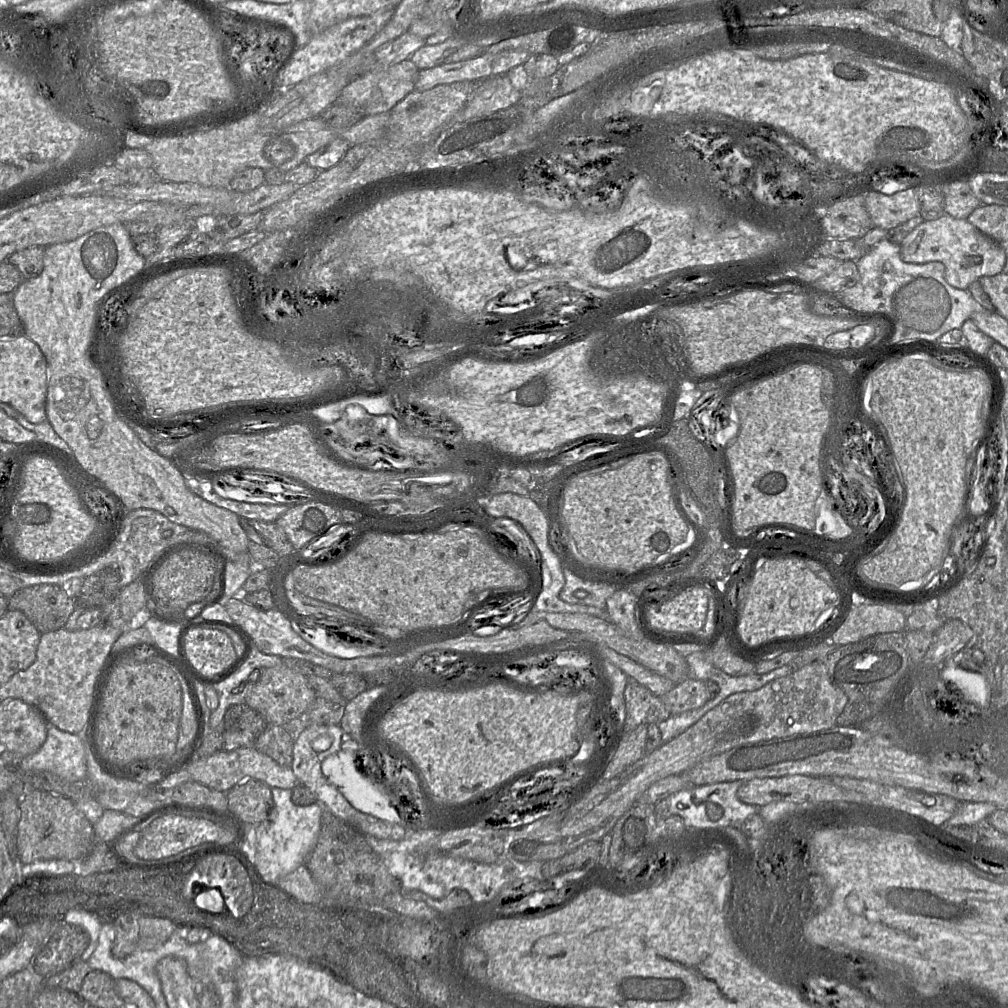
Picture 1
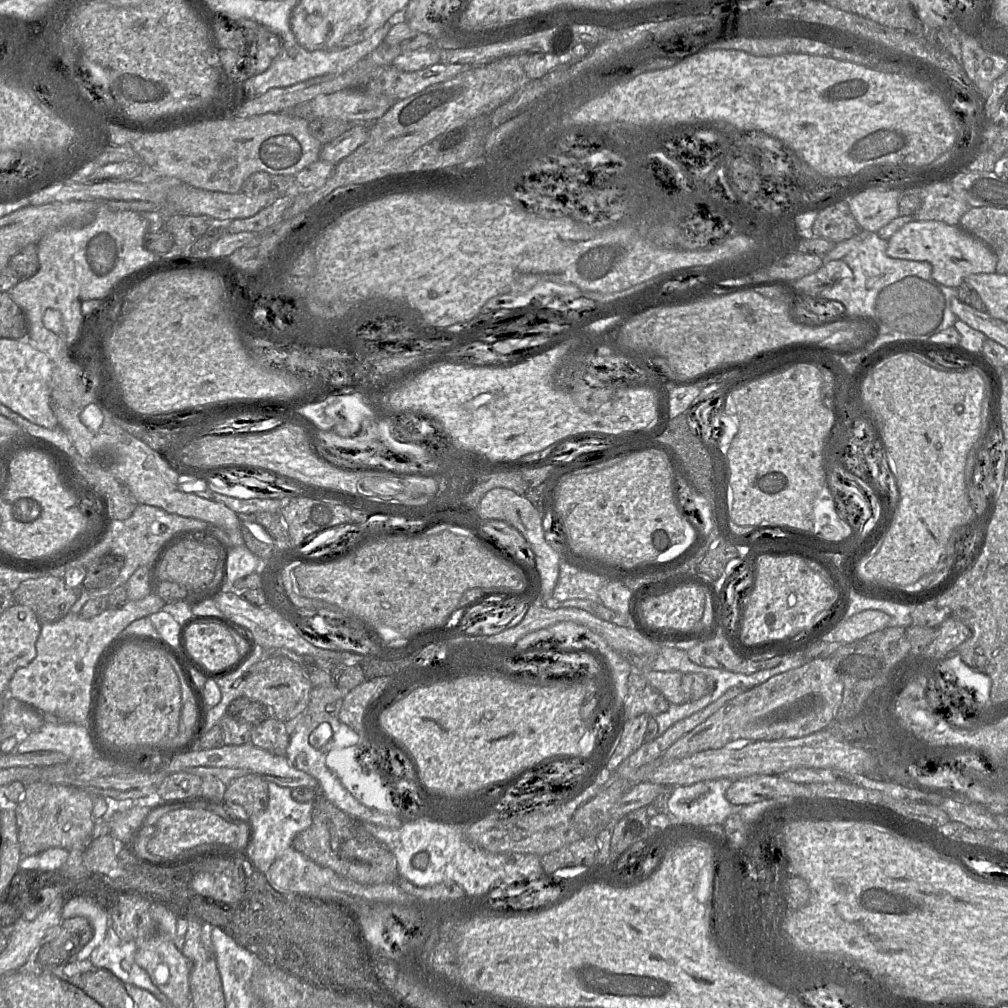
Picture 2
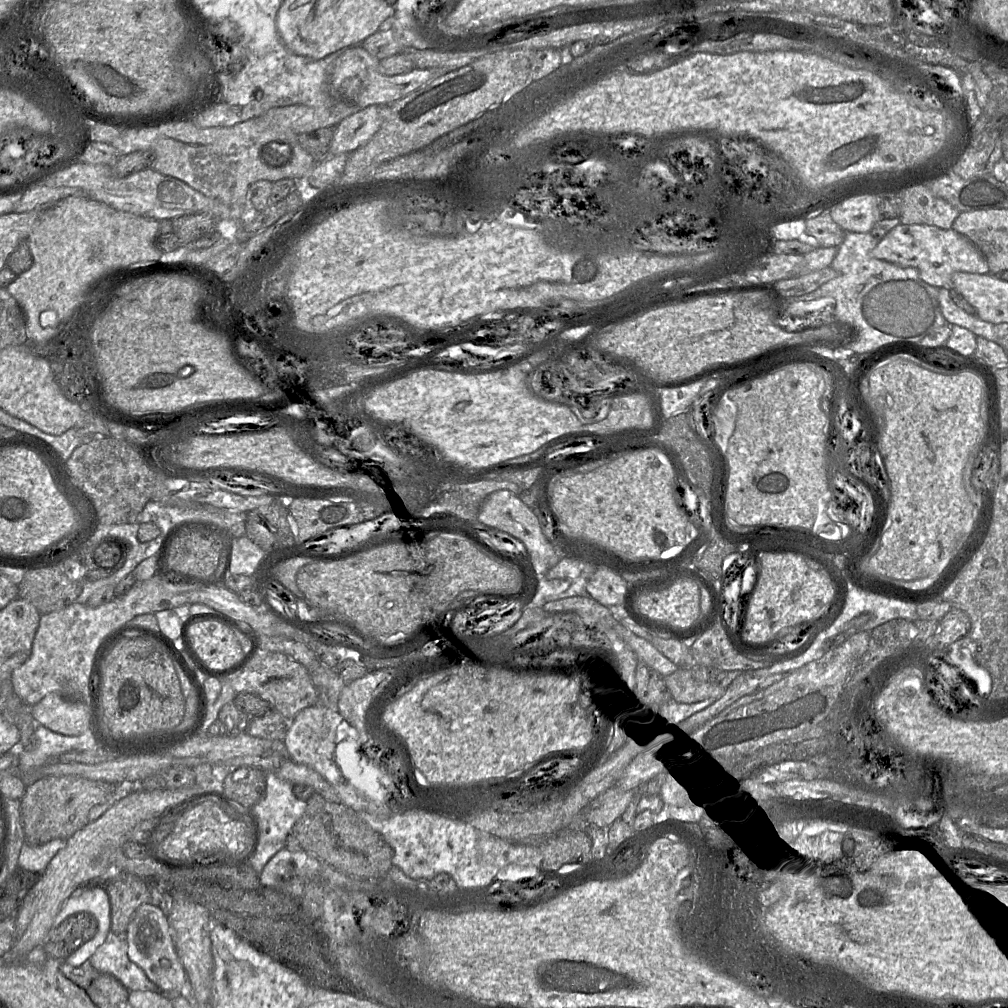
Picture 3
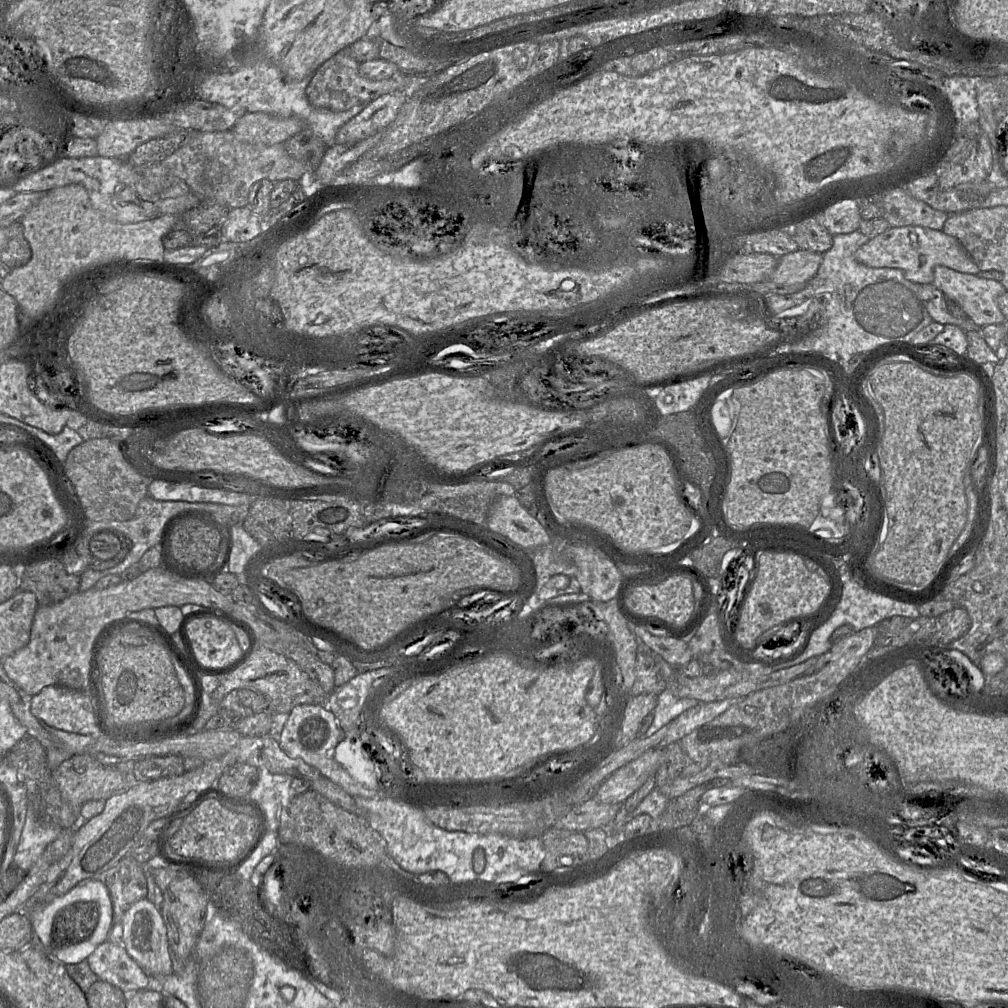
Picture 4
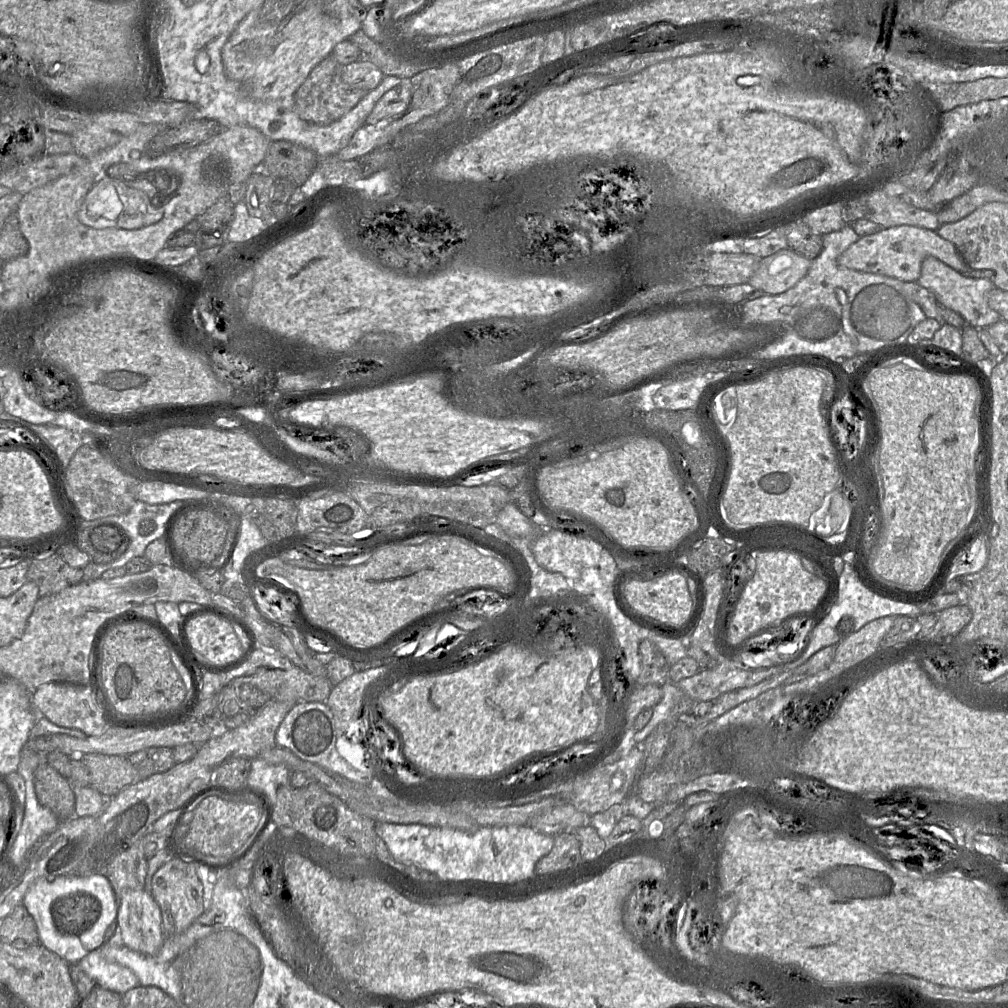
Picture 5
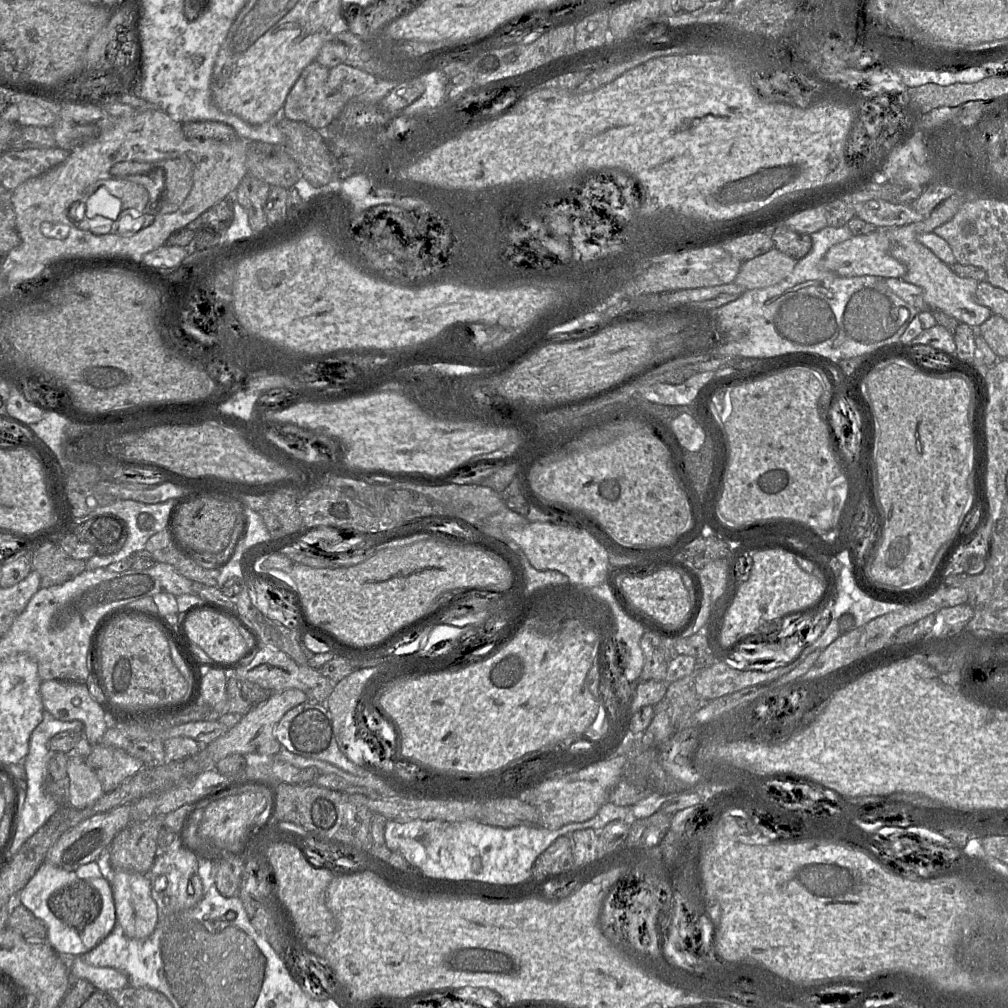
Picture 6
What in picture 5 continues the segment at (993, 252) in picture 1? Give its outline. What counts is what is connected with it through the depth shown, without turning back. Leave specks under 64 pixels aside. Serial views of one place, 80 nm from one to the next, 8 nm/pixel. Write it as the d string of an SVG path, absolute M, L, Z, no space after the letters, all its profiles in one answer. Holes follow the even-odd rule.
M910 225L883 228L860 237L838 257L838 264L847 269L916 282L920 277L922 261L928 256L937 258L962 274L971 270L953 243L940 237L936 231Z

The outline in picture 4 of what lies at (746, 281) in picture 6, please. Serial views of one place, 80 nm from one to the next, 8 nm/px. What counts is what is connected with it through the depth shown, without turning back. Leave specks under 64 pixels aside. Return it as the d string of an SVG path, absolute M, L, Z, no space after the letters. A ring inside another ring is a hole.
M798 249L779 258L769 280L782 286L807 283L816 275L822 259L823 254Z

